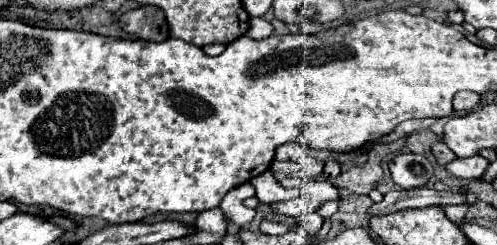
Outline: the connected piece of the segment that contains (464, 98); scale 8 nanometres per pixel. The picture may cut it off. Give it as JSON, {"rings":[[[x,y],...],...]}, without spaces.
{"rings":[[[461,91],[453,97],[453,108],[455,111],[470,111],[474,109],[480,101],[480,95],[475,92]]]}

